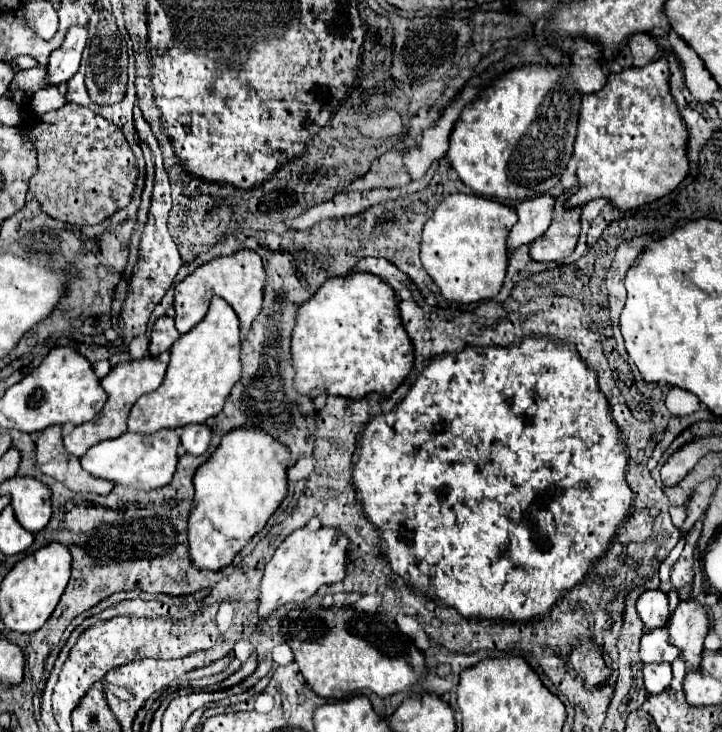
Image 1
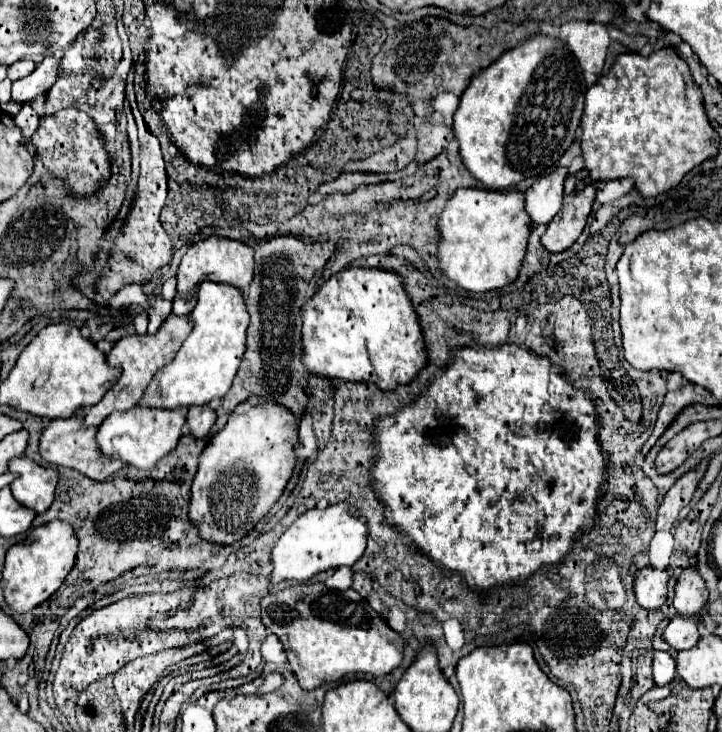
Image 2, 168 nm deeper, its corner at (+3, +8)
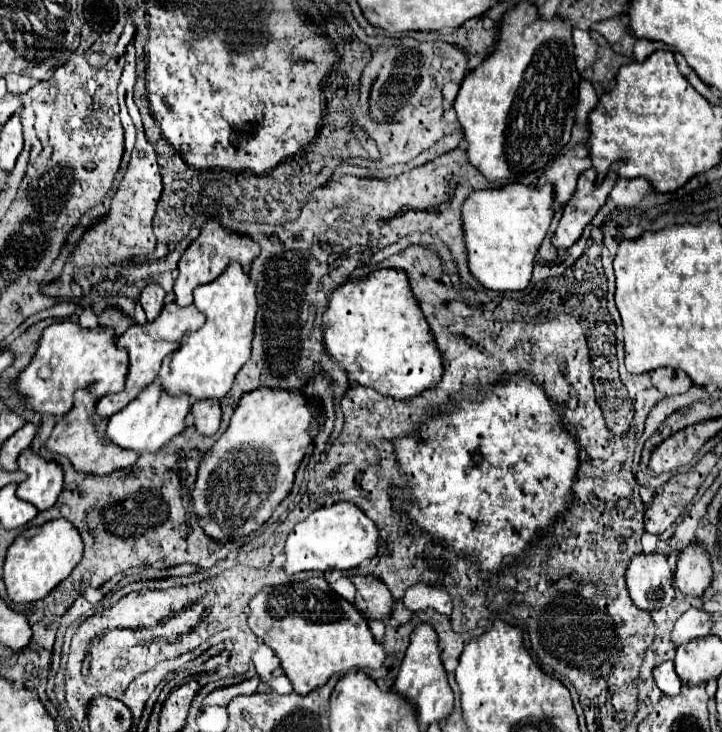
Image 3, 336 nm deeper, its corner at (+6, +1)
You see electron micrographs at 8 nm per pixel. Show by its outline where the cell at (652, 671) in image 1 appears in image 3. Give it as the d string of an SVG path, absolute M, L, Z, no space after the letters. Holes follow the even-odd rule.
M666 661L666 663L658 665L658 667L654 669L654 679L656 679L658 689L660 689L664 695L678 695L678 693L680 693L682 681L680 681L680 677L678 677L676 671L674 671L674 663L672 663L672 661Z

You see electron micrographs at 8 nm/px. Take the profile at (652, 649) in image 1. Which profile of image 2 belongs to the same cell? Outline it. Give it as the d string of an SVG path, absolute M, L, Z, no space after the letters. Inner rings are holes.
M675 616L665 628L665 640L675 648L675 650L687 650L693 648L693 644L699 640L699 624L701 616Z

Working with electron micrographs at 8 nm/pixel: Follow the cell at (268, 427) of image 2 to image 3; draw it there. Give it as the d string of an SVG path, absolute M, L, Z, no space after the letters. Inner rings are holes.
M262 387L244 395L226 433L210 447L198 467L192 503L204 533L226 543L258 531L290 493L294 473L320 425L318 405L308 401L302 391Z

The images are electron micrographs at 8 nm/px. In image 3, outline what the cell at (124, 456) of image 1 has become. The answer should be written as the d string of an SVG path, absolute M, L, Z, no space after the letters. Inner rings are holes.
M156 379L132 403L128 403L122 411L118 411L116 415L112 415L108 419L106 437L112 443L116 443L118 447L136 451L138 455L156 453L168 441L172 441L176 435L180 435L180 431L184 431L184 427L186 427L186 415L188 415L190 407L192 405L190 405L190 399L186 395L180 395L180 397L164 395L164 391L160 387L160 381Z

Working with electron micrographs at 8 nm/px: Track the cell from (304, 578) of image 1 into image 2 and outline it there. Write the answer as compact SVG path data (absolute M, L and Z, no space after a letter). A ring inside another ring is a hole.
M349 502L331 504L325 510L311 508L303 512L289 530L279 538L273 548L273 584L281 580L307 582L311 576L339 566L353 566L365 552L367 546L367 520Z

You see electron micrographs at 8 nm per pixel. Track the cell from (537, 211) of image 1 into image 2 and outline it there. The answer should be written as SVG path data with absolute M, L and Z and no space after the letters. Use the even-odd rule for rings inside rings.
M559 166L545 178L533 182L533 186L525 192L525 210L533 224L547 224L561 210L565 178L567 168Z

